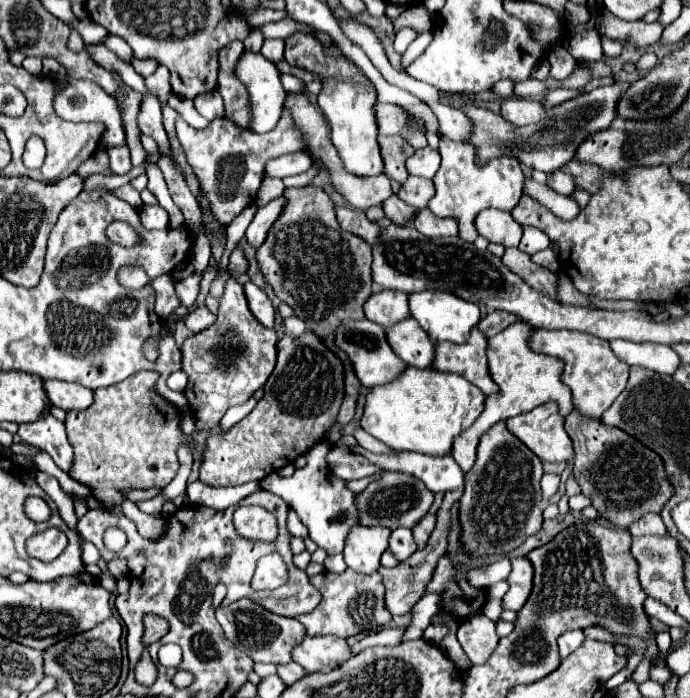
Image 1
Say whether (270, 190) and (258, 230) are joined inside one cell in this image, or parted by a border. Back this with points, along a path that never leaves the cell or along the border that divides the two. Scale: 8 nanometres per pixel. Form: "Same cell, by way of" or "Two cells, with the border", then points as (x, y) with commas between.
Two cells, with the border (257, 207), (265, 206), (266, 204), (268, 204), (268, 202), (271, 202), (272, 200), (275, 200), (276, 198), (279, 198), (280, 196), (284, 195)

